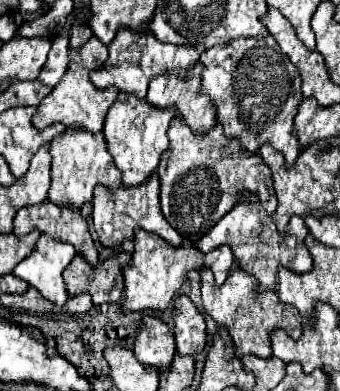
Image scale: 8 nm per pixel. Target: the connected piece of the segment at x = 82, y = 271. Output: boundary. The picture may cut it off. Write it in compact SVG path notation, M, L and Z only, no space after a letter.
M121 250L109 256L105 262L91 266L81 254L77 254L63 272L69 296L89 292L93 296L93 304L119 302L125 290L121 268L129 264L129 260L131 254Z

